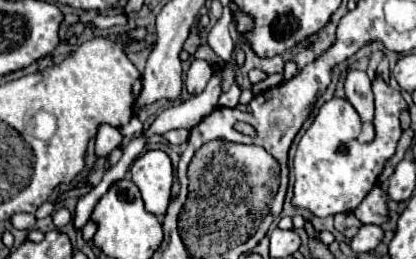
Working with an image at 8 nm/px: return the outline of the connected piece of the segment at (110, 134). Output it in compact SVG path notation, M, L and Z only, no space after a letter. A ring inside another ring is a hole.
M103 125L99 127L99 133L97 133L97 155L99 157L107 157L115 147L121 145L121 133L111 127L111 125Z

